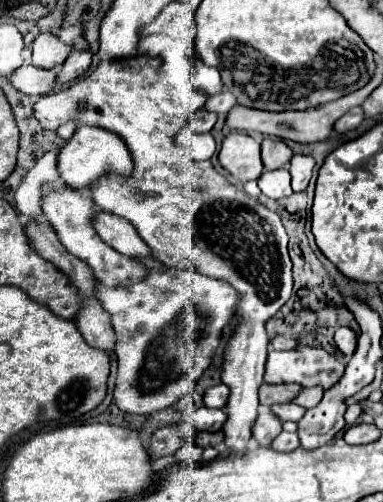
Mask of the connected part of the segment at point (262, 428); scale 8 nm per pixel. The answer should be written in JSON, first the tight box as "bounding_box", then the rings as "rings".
{"bounding_box":[253,405,283,445],"rings":[[[261,405],[261,407],[259,407],[259,417],[257,417],[255,425],[253,425],[253,437],[257,437],[259,443],[269,445],[269,443],[283,431],[281,425],[283,425],[281,419],[277,419],[277,417],[271,413],[269,407],[263,407],[263,405]]]}

